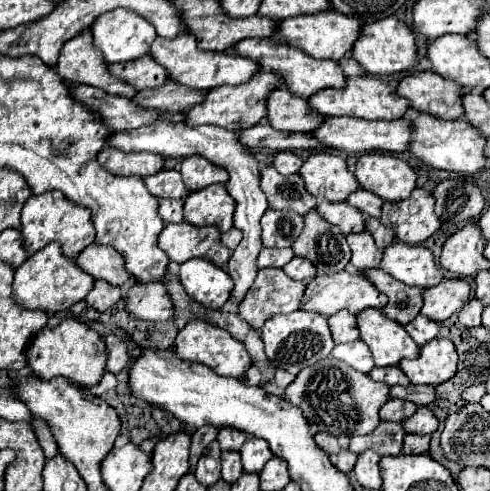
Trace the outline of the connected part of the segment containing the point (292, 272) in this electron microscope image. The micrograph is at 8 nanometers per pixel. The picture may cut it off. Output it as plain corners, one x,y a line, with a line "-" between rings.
294,257
286,267
284,267
286,275
296,279
296,281
304,281
304,283
310,283
314,277
316,277
316,267
306,261
306,259
300,259
300,257

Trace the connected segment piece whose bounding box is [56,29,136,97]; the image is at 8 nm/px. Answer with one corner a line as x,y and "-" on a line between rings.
84,29
82,33
78,33
76,37
68,39
62,45
56,71
66,83
86,83
86,85
104,89
106,93
112,93
112,95
132,97
136,91
134,87
106,73
106,63
92,49
88,29

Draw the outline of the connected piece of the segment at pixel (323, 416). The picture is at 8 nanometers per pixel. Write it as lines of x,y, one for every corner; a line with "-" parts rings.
322,359
302,369
286,387
286,399
300,407
308,423
316,423
320,431
330,435
366,435
380,423
378,409
388,399
388,385
372,381
368,375
350,369
338,359

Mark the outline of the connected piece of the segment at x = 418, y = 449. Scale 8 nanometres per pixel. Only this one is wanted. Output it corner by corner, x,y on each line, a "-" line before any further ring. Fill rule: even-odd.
408,433
408,435
404,437
402,453
422,455
422,453
428,451
428,443
430,443
430,437
428,437
428,435
414,435
414,433

